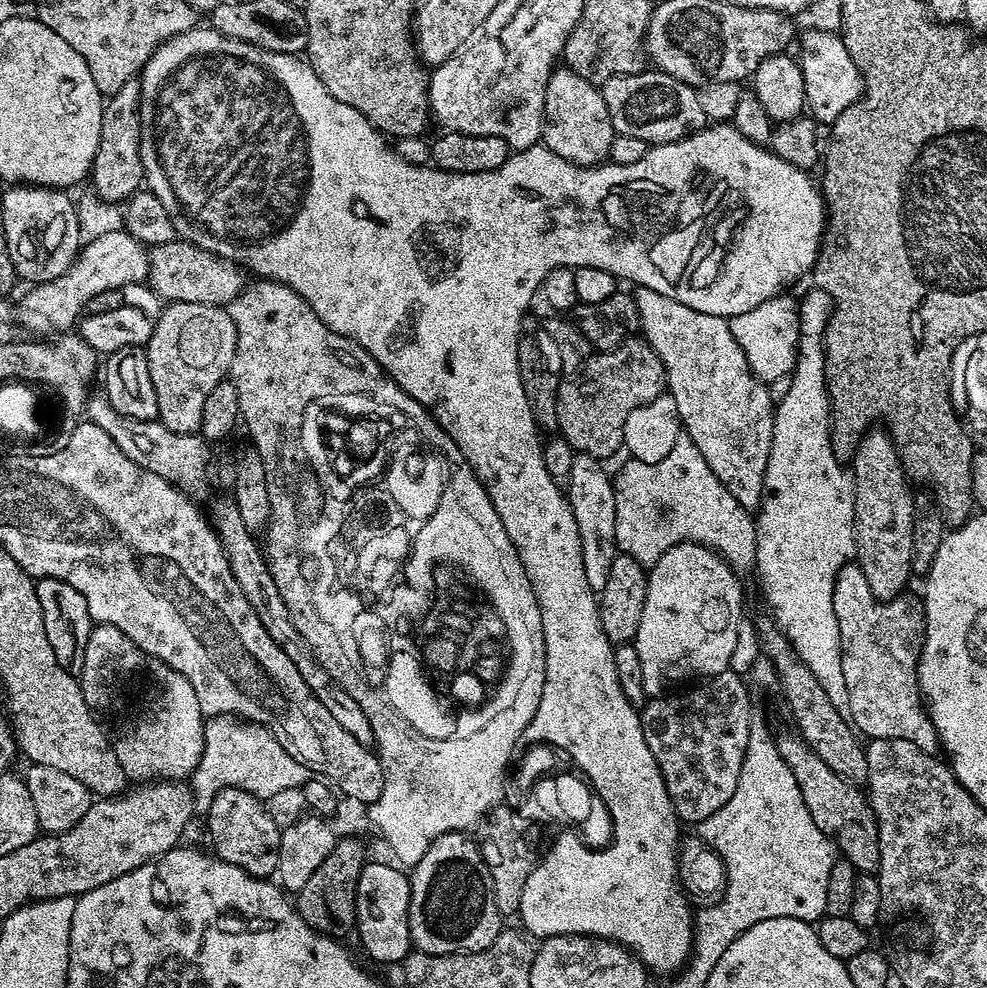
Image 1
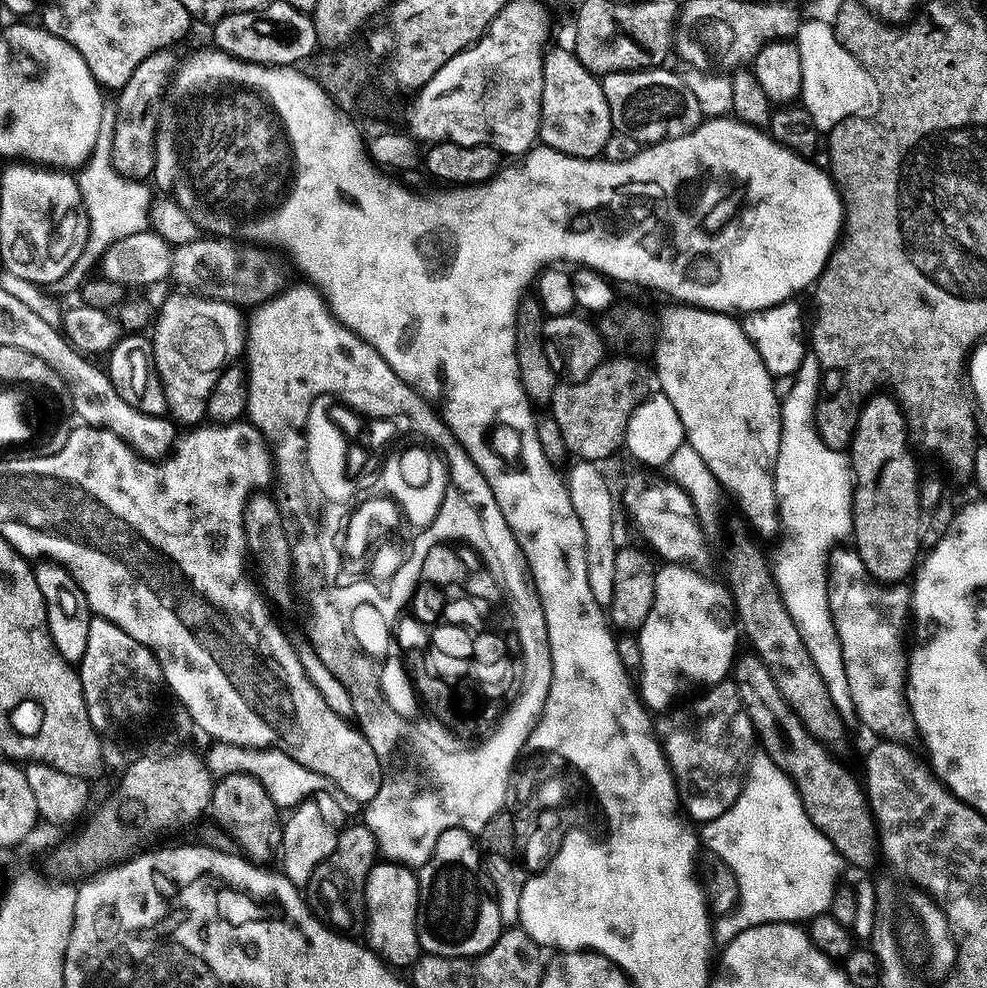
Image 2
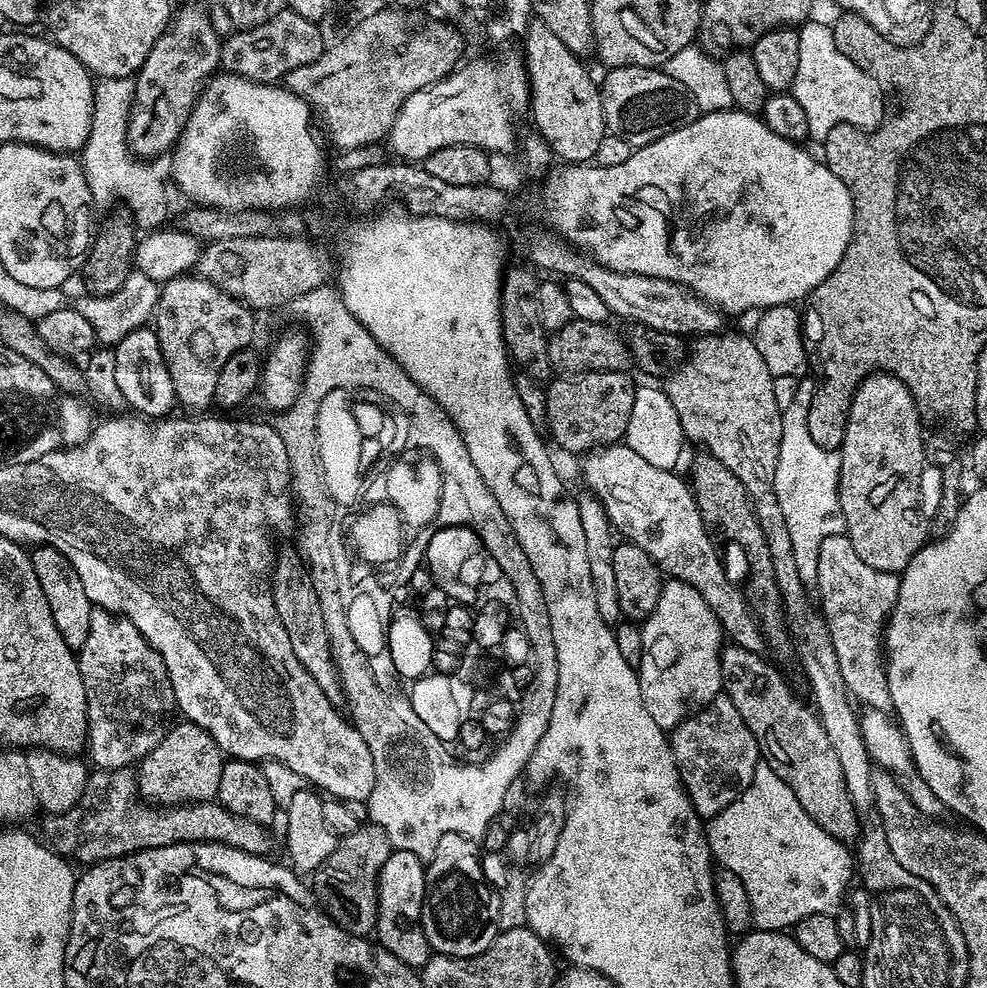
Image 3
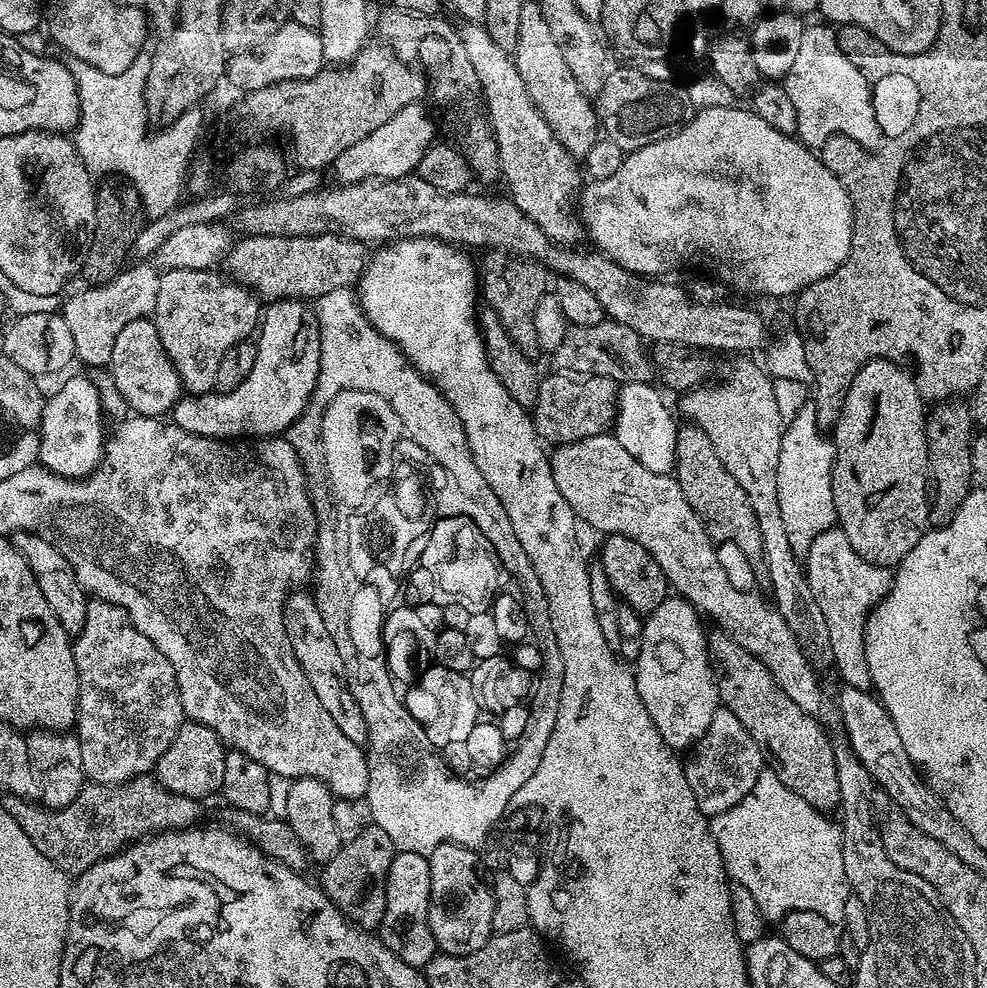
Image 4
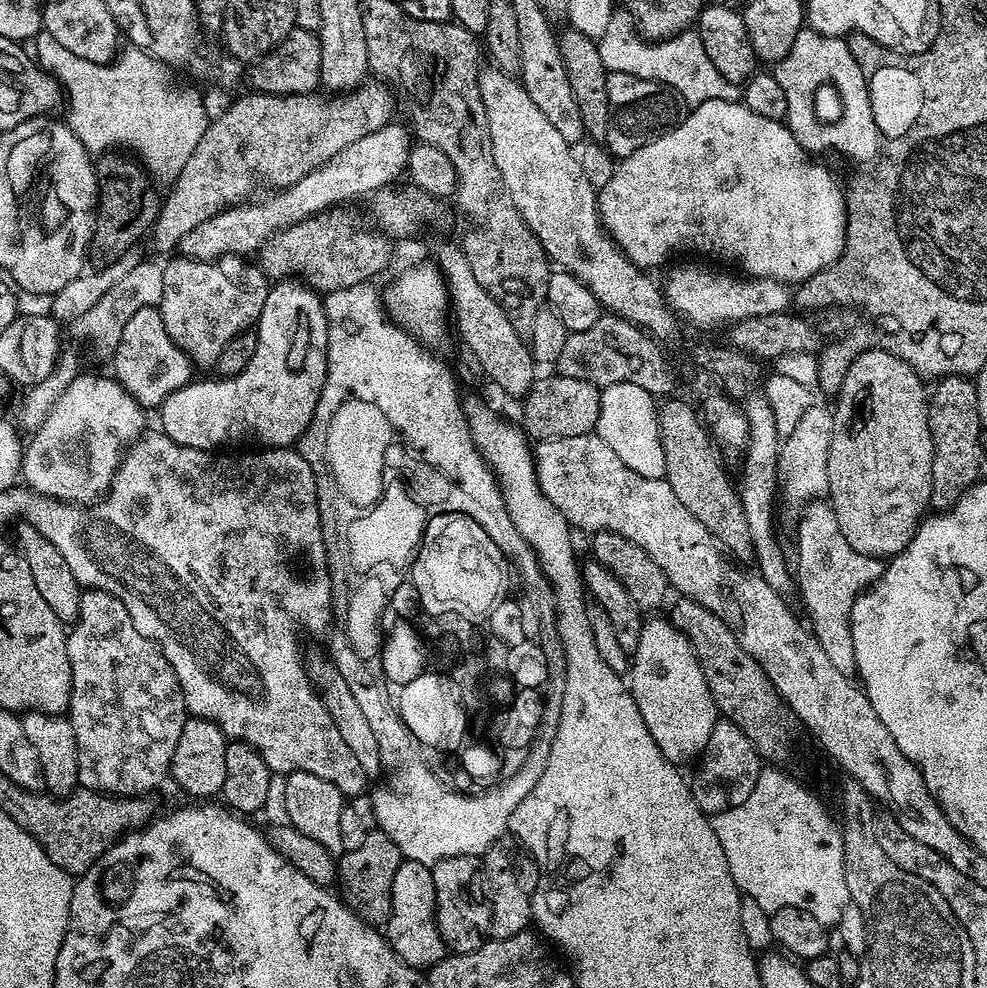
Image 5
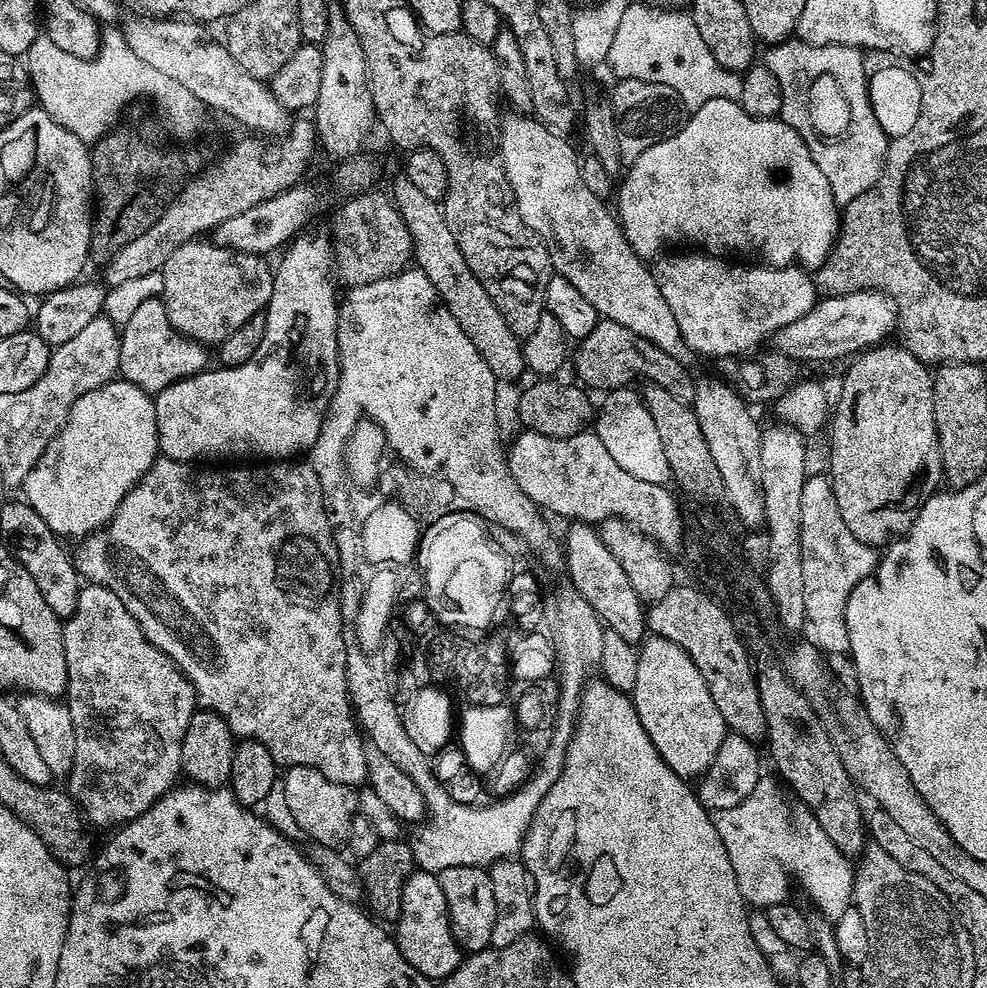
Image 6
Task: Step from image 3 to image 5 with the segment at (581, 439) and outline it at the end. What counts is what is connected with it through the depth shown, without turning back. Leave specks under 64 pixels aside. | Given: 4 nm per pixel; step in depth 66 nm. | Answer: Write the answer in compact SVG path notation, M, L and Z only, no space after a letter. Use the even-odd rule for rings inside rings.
M559 374L543 376L541 375L535 381L528 395L522 400L522 405L524 405L522 427L525 433L536 442L589 435L598 422L601 389L578 378Z

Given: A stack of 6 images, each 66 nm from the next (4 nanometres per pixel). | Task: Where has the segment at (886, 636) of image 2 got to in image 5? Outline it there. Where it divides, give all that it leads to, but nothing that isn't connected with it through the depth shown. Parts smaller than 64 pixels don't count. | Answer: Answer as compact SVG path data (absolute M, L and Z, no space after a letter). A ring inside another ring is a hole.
M817 498L803 505L804 513L801 514L800 529L796 532L796 564L794 560L794 580L800 583L800 596L804 599L804 608L812 619L810 631L816 640L826 650L826 658L838 670L838 674L852 678L856 676L856 659L854 658L854 642L852 641L852 607L866 588L871 588L872 583L880 576L882 564L875 556L858 554L846 538L842 538L842 530L836 521L836 515L831 503Z

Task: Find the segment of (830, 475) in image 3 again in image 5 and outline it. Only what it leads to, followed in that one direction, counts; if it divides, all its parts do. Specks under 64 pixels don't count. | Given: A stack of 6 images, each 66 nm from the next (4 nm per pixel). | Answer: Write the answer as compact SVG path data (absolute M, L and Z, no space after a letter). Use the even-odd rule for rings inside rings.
M813 404L789 436L779 445L779 477L782 479L782 496L788 500L811 502L828 490L828 456L833 436L833 411Z

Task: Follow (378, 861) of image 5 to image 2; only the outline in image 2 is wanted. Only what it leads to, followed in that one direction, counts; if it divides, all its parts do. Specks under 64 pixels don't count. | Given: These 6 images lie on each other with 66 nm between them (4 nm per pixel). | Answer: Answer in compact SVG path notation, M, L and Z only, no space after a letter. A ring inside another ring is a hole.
M364 823L345 825L338 833L334 852L318 864L306 885L306 899L313 912L329 927L339 932L363 929L365 882L369 872L379 857L380 851L376 834ZM354 929L354 930L352 930Z

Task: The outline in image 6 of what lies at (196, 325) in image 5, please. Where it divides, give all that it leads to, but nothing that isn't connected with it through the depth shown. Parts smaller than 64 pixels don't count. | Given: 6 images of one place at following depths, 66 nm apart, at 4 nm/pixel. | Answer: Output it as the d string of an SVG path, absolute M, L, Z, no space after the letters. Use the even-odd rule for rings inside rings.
M195 238L187 240L182 246L166 258L164 267L164 291L162 299L166 306L166 314L170 322L184 336L189 336L192 340L199 340L205 346L218 346L246 318L254 318L254 314L264 312L270 302L272 293L272 278L274 275L273 265L267 264L263 255L254 252L239 252L236 248L228 248L223 244L213 242L208 238Z

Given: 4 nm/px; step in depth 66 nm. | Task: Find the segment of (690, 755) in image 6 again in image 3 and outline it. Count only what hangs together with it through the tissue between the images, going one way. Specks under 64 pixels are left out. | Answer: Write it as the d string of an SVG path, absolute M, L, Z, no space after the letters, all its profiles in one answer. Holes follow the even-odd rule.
M669 579L658 598L658 606L643 621L640 632L642 656L638 675L642 702L646 702L650 718L660 728L677 728L685 718L721 695L720 650L726 640L724 629L694 586Z

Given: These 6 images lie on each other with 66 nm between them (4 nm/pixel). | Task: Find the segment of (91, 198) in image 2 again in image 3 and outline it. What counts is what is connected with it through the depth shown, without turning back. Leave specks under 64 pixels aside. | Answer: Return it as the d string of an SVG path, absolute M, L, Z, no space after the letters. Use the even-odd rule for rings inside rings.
M128 77L126 79L99 79L93 87L92 114L90 134L87 142L81 148L78 159L82 166L83 176L86 178L91 190L93 201L99 205L114 201L122 190L123 198L130 208L133 223L144 232L159 229L167 220L168 214L168 184L170 188L172 161L164 154L150 159L137 158L132 155L128 147L128 118L129 110L132 108L133 90L135 81Z

